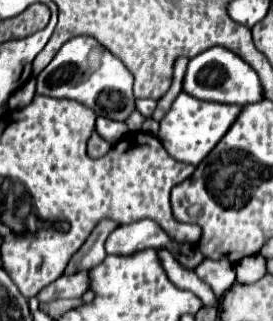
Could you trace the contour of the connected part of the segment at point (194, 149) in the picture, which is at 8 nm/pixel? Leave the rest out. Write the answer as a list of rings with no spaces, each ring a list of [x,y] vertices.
[[[181,92],[165,118],[161,120],[159,128],[159,140],[165,146],[165,150],[179,162],[197,166],[225,136],[225,132],[231,128],[233,120],[237,120],[241,112],[241,106],[229,106],[229,104],[217,104],[217,102],[203,102],[193,96],[187,96]]]

